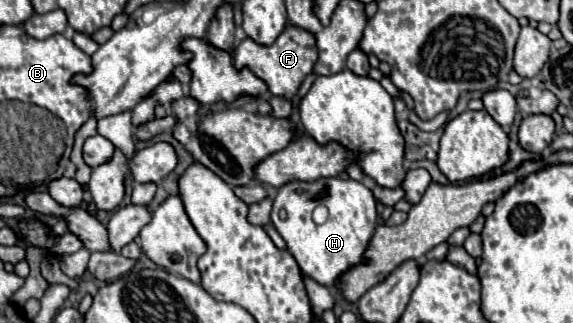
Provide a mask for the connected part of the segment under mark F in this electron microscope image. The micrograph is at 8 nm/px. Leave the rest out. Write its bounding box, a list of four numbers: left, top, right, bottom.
[234,24,318,100]

